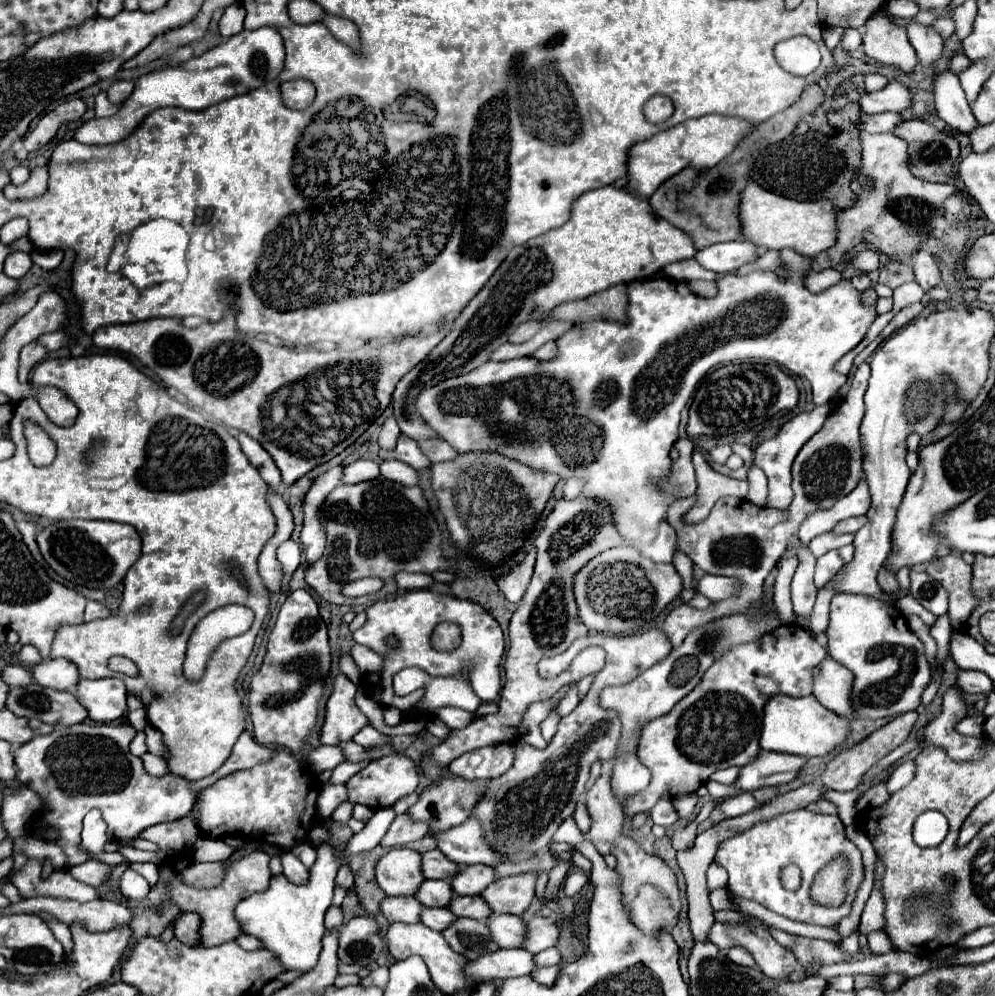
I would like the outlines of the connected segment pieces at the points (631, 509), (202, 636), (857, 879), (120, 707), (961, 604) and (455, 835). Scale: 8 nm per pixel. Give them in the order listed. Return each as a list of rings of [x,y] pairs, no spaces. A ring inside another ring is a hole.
[[[783,248],[781,260],[789,268],[785,282],[763,270],[747,276],[725,274],[717,280],[719,294],[715,298],[701,298],[685,282],[677,280],[635,280],[629,284],[627,324],[595,320],[573,326],[559,338],[557,360],[489,360],[469,374],[423,390],[417,398],[417,408],[437,428],[439,436],[459,452],[493,452],[533,470],[557,474],[563,480],[571,476],[585,480],[583,496],[609,504],[613,526],[627,546],[637,548],[651,562],[671,564],[677,552],[677,534],[667,522],[667,510],[675,502],[675,496],[667,494],[659,486],[659,480],[671,472],[669,450],[677,440],[681,410],[701,378],[717,364],[725,366],[735,360],[765,358],[797,376],[805,376],[813,388],[813,402],[827,404],[847,380],[847,376],[833,370],[833,364],[863,340],[877,316],[875,308],[861,300],[849,280],[821,294],[811,294],[803,284],[805,274],[811,270],[811,258]]]
[[[231,604],[213,610],[205,616],[193,630],[187,644],[187,658],[183,664],[183,674],[189,682],[197,682],[207,666],[207,660],[217,650],[217,646],[233,636],[249,630],[253,622],[253,612],[247,606]]]
[[[793,810],[779,814],[775,818],[761,820],[751,828],[735,834],[719,842],[715,864],[723,866],[729,872],[729,890],[731,894],[747,900],[755,900],[765,908],[787,916],[795,922],[821,924],[821,926],[837,926],[851,912],[851,904],[855,899],[859,884],[863,882],[863,862],[857,846],[847,838],[845,826],[835,814],[815,814],[809,810]],[[844,855],[849,858],[851,874],[847,880],[847,896],[845,902],[837,908],[811,906],[807,902],[807,886],[811,886],[811,878],[823,869],[833,858]],[[789,864],[799,866],[801,870],[801,886],[797,890],[785,890],[781,884],[781,870]]]
[[[115,678],[81,680],[75,694],[89,710],[89,718],[95,722],[113,722],[125,714],[125,684]]]
[[[945,556],[927,564],[925,570],[931,578],[943,584],[949,594],[947,616],[953,630],[963,630],[965,620],[975,608],[975,596],[971,594],[971,566],[959,556]]]
[[[467,818],[463,826],[455,826],[443,834],[437,834],[435,840],[437,840],[437,848],[443,854],[447,854],[447,858],[451,858],[453,862],[465,866],[479,862],[487,866],[495,866],[497,862],[501,862],[499,854],[495,854],[483,842],[483,830],[479,822],[475,822],[475,818]]]

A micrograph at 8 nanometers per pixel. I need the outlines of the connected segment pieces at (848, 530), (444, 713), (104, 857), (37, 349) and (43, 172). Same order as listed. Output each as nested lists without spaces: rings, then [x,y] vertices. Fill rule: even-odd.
[[[853,516],[853,518],[845,518],[845,520],[839,520],[835,526],[833,526],[833,534],[855,534],[863,524],[867,522],[865,516]]]
[[[445,708],[445,710],[439,710],[439,712],[437,712],[437,718],[443,720],[443,722],[453,730],[453,728],[463,728],[463,726],[467,726],[467,722],[473,720],[473,714],[469,714],[469,712],[465,712],[465,710]]]
[[[82,844],[80,845],[80,848],[85,853],[87,853],[90,856],[90,858],[96,858],[99,861],[106,863],[112,867],[116,867],[122,863],[127,863],[127,860],[121,855],[121,853],[119,851],[109,852],[109,853],[103,852],[99,855],[93,855],[91,853],[89,853],[88,851],[86,851]],[[99,858],[101,858],[101,860]]]
[[[29,342],[21,348],[21,356],[19,356],[19,382],[27,382],[29,378],[29,370],[33,366],[37,366],[45,356],[47,356],[47,348],[39,342]]]
[[[49,163],[33,168],[27,184],[23,184],[23,186],[5,186],[3,194],[7,198],[33,198],[33,196],[41,196],[47,190],[48,168]]]

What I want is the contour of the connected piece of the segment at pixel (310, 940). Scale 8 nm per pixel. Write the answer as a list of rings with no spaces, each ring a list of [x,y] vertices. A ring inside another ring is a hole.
[[[321,842],[316,850],[319,856],[311,868],[311,878],[307,884],[297,886],[291,884],[285,876],[273,876],[269,890],[265,890],[263,894],[251,894],[235,908],[235,916],[241,920],[243,930],[263,940],[265,948],[275,952],[287,970],[309,972],[317,964],[321,952],[321,938],[325,934],[323,918],[333,900],[341,854],[327,842]]]

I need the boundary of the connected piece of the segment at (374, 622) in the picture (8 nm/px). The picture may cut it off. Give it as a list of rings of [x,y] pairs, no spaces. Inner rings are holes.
[[[409,590],[399,594],[397,598],[389,598],[383,602],[375,602],[371,608],[367,608],[367,624],[359,628],[353,634],[357,644],[369,646],[371,650],[385,656],[385,666],[381,672],[375,674],[375,678],[365,676],[363,690],[367,696],[381,704],[381,706],[393,706],[399,708],[405,714],[415,712],[415,704],[421,700],[423,694],[407,694],[401,700],[395,700],[395,692],[391,686],[393,676],[401,668],[419,666],[429,676],[457,676],[461,670],[469,668],[469,686],[471,690],[481,698],[481,702],[493,702],[501,688],[501,676],[499,676],[499,662],[505,652],[503,632],[497,624],[497,620],[491,614],[485,614],[485,610],[479,604],[473,604],[471,600],[459,600],[449,598],[443,594],[435,594],[431,590]],[[439,622],[455,622],[463,630],[463,642],[459,648],[451,652],[437,652],[429,644],[429,634]],[[389,636],[397,638],[397,648],[391,648]]]

